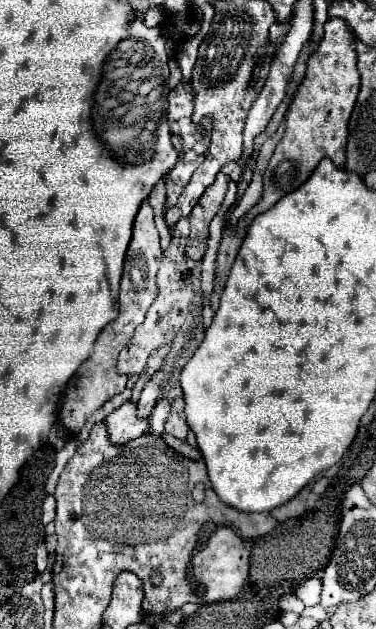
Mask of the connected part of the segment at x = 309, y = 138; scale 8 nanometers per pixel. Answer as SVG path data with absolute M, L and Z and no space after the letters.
M330 18L324 24L324 36L318 46L318 50L308 58L308 70L300 84L300 90L296 92L288 114L286 114L286 132L274 150L268 168L264 172L264 196L256 208L248 212L246 218L242 218L236 226L236 232L230 228L224 230L218 260L216 260L216 280L214 280L214 292L212 292L212 310L218 310L220 294L226 286L226 278L230 274L232 262L240 250L240 244L246 236L246 228L260 212L266 212L272 208L282 196L302 186L308 176L314 172L318 162L322 158L330 158L338 168L344 168L346 162L346 134L348 134L348 120L360 90L360 74L358 74L358 56L356 56L356 44L354 44L354 32L348 28L346 20Z

